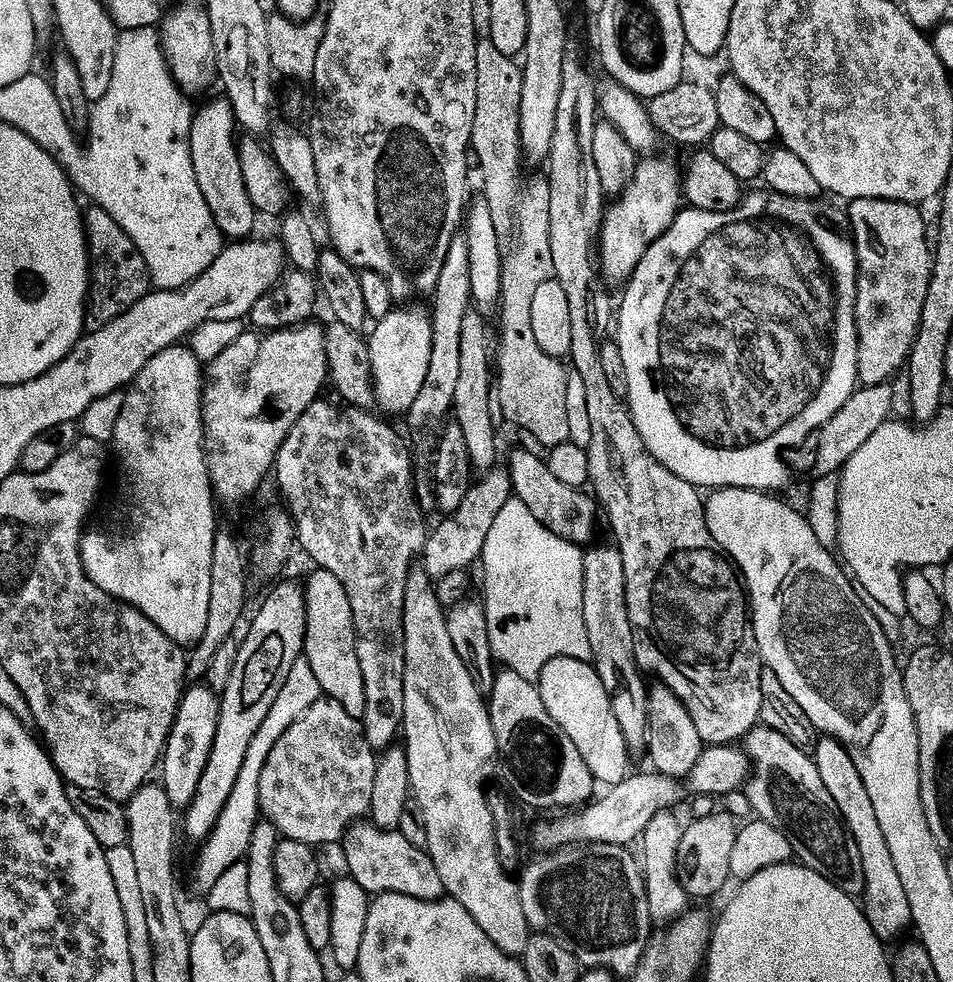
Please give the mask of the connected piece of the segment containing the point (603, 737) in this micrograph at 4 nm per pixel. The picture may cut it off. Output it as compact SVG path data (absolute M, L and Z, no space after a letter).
M569 656L550 658L550 662L542 666L538 687L542 702L546 702L546 710L550 710L550 718L554 718L566 738L578 746L582 762L586 762L599 783L601 780L604 786L611 786L629 775L630 753L622 738L622 730L618 730L618 718L614 718L614 710L610 710L610 698L606 694L606 686L602 686L602 678L598 678L589 661Z

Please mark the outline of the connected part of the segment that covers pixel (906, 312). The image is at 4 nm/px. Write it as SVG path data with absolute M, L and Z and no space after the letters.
M858 198L847 201L848 227L852 245L856 248L857 296L855 319L858 334L858 366L856 379L861 385L887 385L896 371L905 367L908 351L916 337L922 314L922 302L926 302L926 286L932 280L933 249L930 247L930 228L924 225L921 209L901 200Z

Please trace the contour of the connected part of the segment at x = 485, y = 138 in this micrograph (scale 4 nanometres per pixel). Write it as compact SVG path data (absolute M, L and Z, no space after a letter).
M481 37L476 44L476 69L478 83L476 87L475 122L472 124L470 141L475 159L480 159L484 192L482 198L490 206L490 218L494 218L494 230L502 241L503 252L500 261L502 282L500 283L500 346L494 352L494 400L498 412L512 424L517 424L524 432L529 432L534 439L545 446L553 446L569 439L567 421L567 382L569 369L564 368L559 359L542 350L531 330L531 302L539 290L540 284L553 279L553 259L550 256L550 217L547 179L532 180L520 192L520 162L522 153L519 138L519 106L521 92L521 65L511 56L506 56L494 46L487 37Z

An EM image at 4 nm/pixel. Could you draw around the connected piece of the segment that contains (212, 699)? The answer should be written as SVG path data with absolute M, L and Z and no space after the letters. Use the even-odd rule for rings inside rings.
M204 682L193 683L180 697L180 705L172 723L168 740L164 743L162 767L159 779L170 798L173 809L183 810L194 798L198 790L198 780L202 778L202 768L206 758L210 758L210 746L214 746L214 730L218 730L218 710L220 697L212 692ZM193 686L193 688L192 688ZM164 764L164 769L163 768Z

